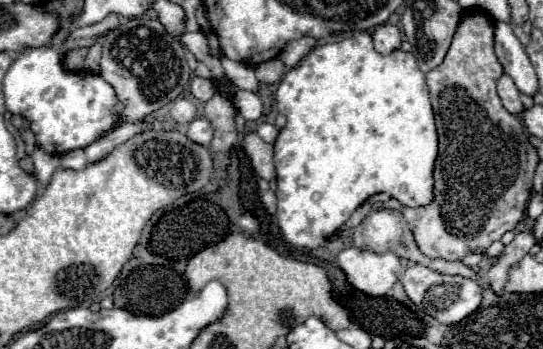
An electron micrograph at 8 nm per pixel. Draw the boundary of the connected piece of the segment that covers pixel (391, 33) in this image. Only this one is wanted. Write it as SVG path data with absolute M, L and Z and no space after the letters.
M384 23L384 25L378 25L372 33L372 39L374 39L374 49L378 53L392 53L396 49L400 49L400 29L396 25L390 25L390 23Z

